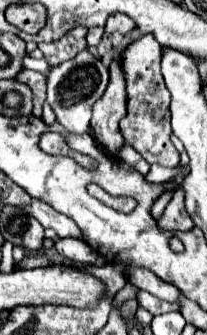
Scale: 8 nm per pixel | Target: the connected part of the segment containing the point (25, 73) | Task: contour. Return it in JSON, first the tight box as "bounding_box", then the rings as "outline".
{"bounding_box":[16,69,46,118],"outline":[[[22,69],[22,72],[17,75],[16,80],[27,84],[32,92],[34,92],[34,110],[32,110],[32,114],[40,118],[42,116],[42,106],[44,106],[44,100],[46,100],[46,77],[42,73]]]}

